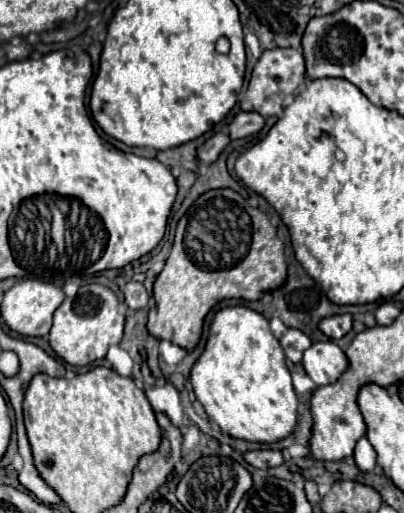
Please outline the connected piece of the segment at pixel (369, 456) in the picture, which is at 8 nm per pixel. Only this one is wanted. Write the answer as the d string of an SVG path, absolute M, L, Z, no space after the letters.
M362 437L356 443L354 459L356 459L356 465L360 467L360 471L372 471L376 467L376 453L374 453L374 449L366 437Z

